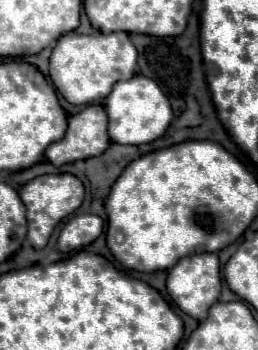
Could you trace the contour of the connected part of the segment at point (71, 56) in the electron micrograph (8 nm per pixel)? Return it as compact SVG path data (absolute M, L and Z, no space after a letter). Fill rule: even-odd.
M72 31L58 39L50 55L50 77L62 97L72 105L96 103L112 91L116 81L130 79L132 75L136 75L136 47L124 31L108 35L80 35Z

